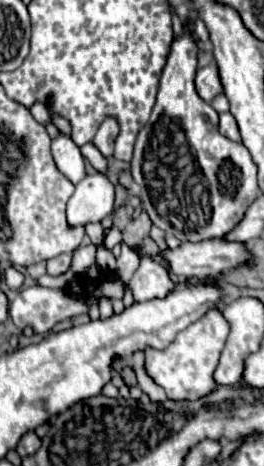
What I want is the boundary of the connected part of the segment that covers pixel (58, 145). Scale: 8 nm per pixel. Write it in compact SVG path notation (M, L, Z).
M58 134L52 140L52 156L58 166L58 170L72 182L78 184L86 172L84 172L84 156L80 154L80 148L74 144L74 140L66 134Z

